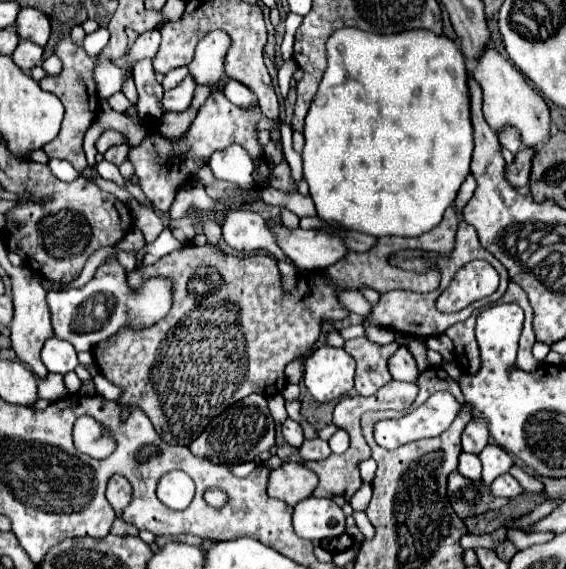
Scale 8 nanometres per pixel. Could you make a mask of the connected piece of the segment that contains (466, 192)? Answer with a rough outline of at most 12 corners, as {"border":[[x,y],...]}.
{"border":[[472,176],[462,184],[454,202],[458,218],[474,194],[476,180]]}

